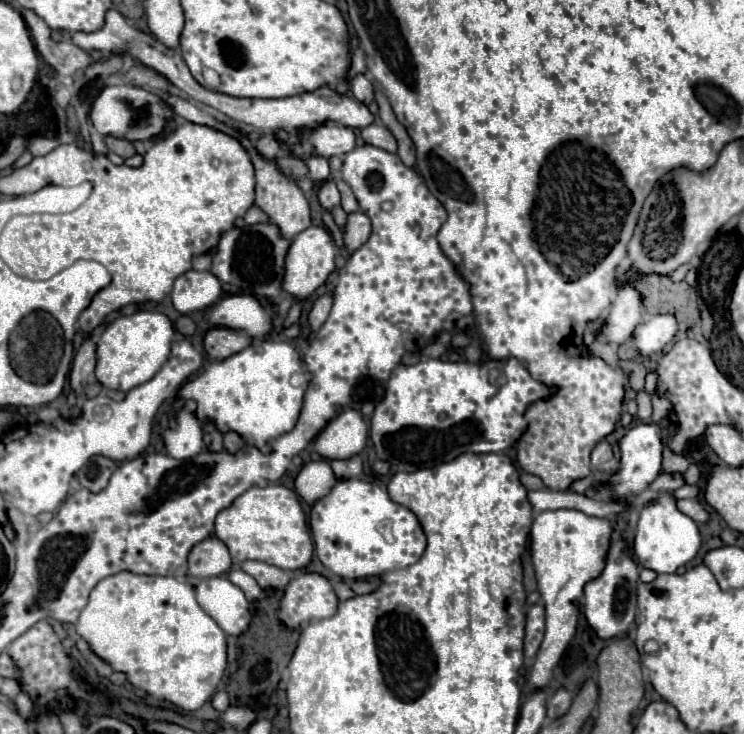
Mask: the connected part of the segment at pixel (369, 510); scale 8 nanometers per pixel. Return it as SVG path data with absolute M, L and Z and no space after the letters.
M358 478L338 480L330 494L312 506L310 534L320 562L344 580L362 580L406 568L426 548L426 536L418 518L408 508L392 502L384 486Z

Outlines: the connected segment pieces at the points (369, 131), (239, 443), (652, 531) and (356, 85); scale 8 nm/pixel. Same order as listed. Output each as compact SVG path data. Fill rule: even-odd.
M378 122L362 128L362 138L364 138L366 144L378 146L382 150L396 152L396 140L394 140L394 136L390 134L390 130L386 130L386 126L382 126Z
M226 432L224 434L224 448L226 450L240 450L244 446L244 440L236 432Z
M662 494L648 502L640 510L638 530L634 538L634 554L642 568L654 570L658 574L674 574L680 566L688 564L700 548L700 532L692 518L684 516L676 508L676 500L670 494Z
M358 74L358 78L352 80L350 90L352 90L354 98L362 104L370 104L374 100L374 84L364 74Z

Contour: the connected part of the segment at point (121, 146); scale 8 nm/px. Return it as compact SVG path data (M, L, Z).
M104 138L104 140L106 140L106 146L122 158L130 158L130 156L136 154L136 148L132 146L132 142L126 142L126 140L120 140L120 138Z

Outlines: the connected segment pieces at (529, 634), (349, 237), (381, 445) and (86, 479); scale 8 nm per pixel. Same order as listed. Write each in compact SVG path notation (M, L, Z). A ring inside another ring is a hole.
M534 604L532 612L526 610L526 638L524 638L524 656L532 658L544 638L544 606Z
M362 212L348 214L346 226L344 226L344 246L348 252L358 250L366 240L370 238L370 218Z
M510 358L508 362L486 362L486 364L470 364L470 362L442 362L442 360L424 360L424 362L418 362L418 364L412 364L412 366L404 366L404 364L398 364L394 370L392 370L392 376L386 384L386 392L384 392L384 398L380 400L380 404L374 408L374 414L372 414L372 420L370 420L370 438L372 438L372 444L374 444L374 450L376 450L376 456L380 460L386 460L392 468L396 468L398 472L414 472L414 470L420 470L420 468L434 468L442 462L450 462L454 460L456 456L460 456L462 452L478 452L478 454L488 454L488 452L502 452L506 448L510 448L520 436L522 432L526 430L526 420L524 420L524 410L530 402L536 402L540 398L546 398L550 396L552 390L542 386L540 382L536 382L534 378L530 378L530 372L516 360L516 358ZM490 370L500 370L504 372L506 376L506 384L502 386L494 386L490 382ZM440 414L446 414L446 418L440 418Z
M94 456L94 458L88 460L86 468L84 466L80 468L80 472L76 474L76 478L78 478L78 482L80 482L82 488L86 488L86 490L90 490L90 492L96 494L96 492L100 492L100 490L106 488L108 480L110 480L110 476L112 476L112 472L116 468L118 466L110 458Z

